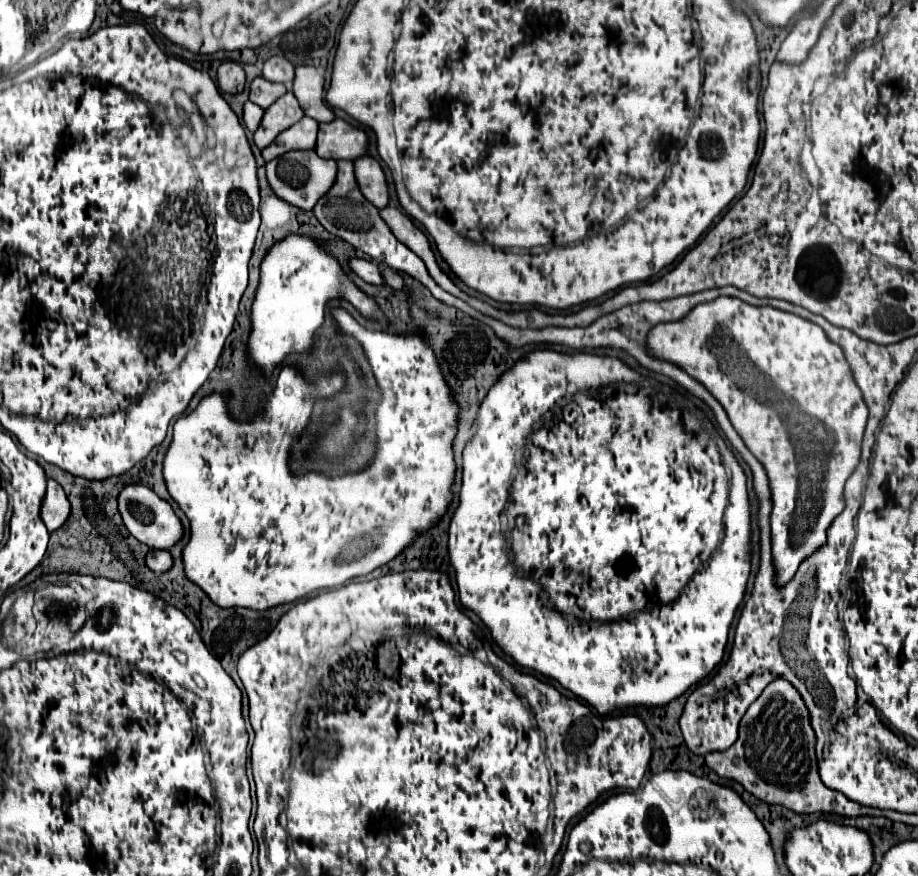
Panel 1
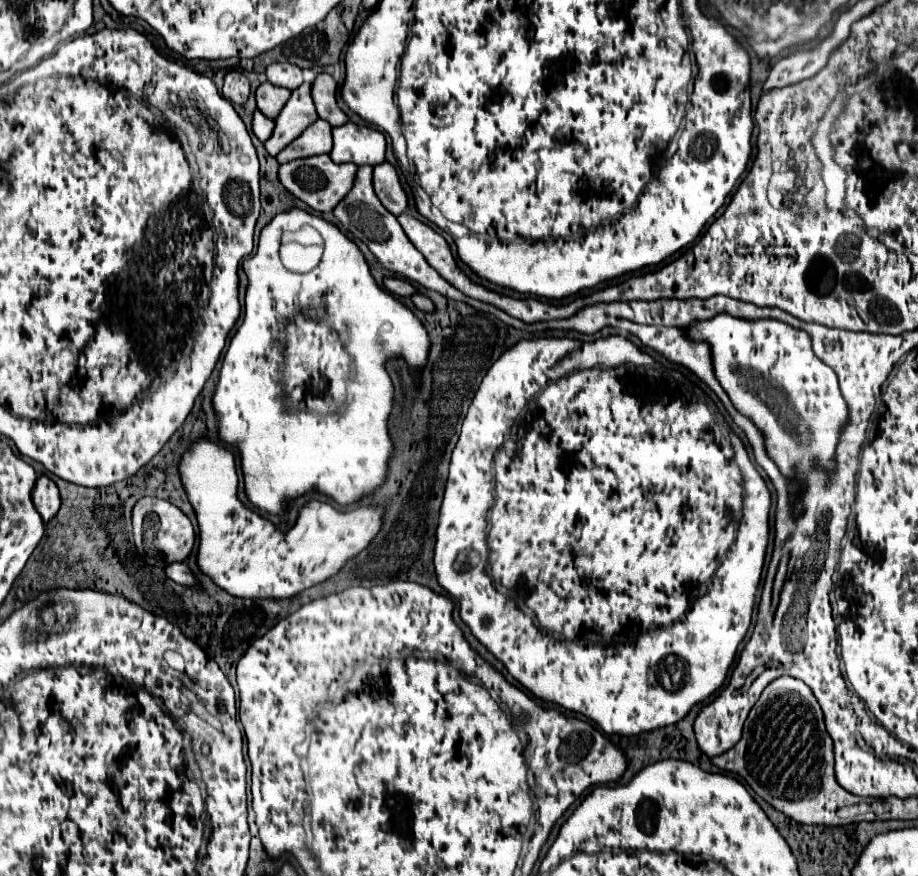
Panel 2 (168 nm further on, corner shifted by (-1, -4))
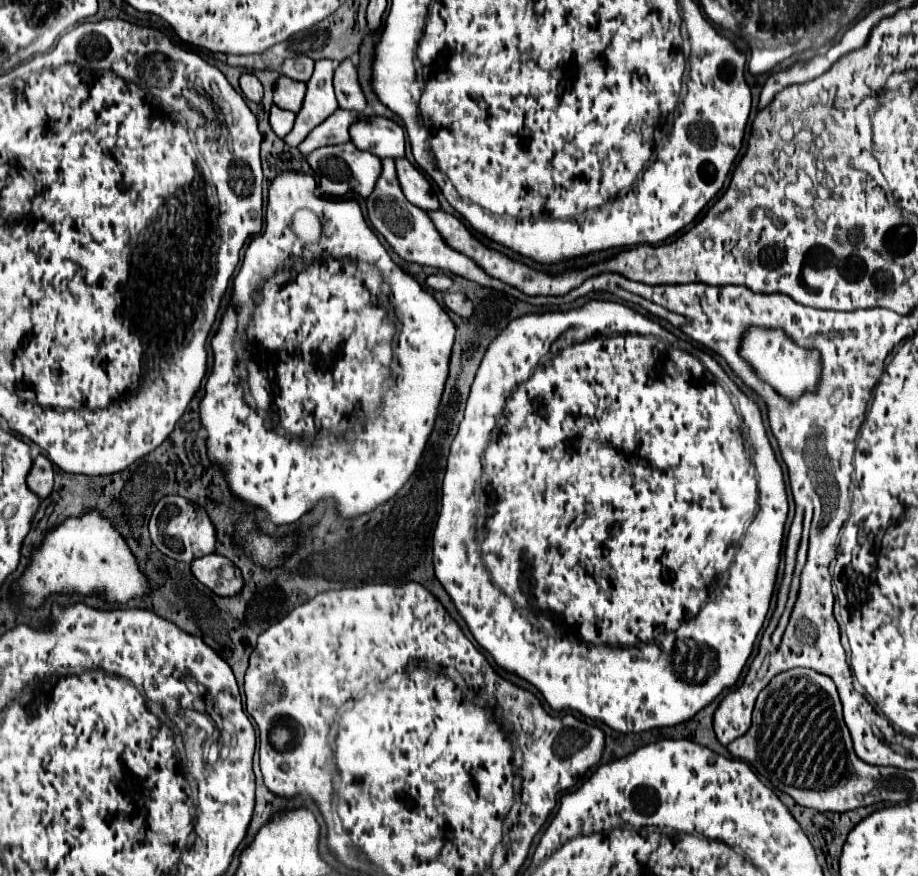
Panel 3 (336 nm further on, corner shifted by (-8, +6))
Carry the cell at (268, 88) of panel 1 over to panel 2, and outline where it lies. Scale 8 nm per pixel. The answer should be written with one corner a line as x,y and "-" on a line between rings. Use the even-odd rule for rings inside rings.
265,82
257,88
257,108
267,118
275,118
281,112
281,108
287,104
289,96
291,96
291,92
287,88
279,88
279,86

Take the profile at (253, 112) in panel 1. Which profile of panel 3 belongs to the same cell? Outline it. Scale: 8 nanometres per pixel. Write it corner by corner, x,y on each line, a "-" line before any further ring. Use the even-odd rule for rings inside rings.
274,104
272,110
270,110
270,126
272,126
274,134
280,136
280,138
284,138
284,134
288,134
288,130
292,130
294,118
296,118
296,114
292,114
288,110
282,110
282,108
278,108

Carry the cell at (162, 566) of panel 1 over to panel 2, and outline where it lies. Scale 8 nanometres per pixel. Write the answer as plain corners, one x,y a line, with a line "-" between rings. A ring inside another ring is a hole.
175,562
175,564
169,564
167,568
165,568
165,574
171,578
171,580
175,580
177,584
183,584
183,586
197,586
197,580
195,580
195,576
191,574
191,568
183,562

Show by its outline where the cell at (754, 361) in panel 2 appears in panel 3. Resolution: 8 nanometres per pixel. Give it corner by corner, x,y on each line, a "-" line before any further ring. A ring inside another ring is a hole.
750,326
740,340
738,354
750,364
754,374
772,386
772,390
788,400
796,400
806,392
814,392
818,386
816,376
822,372
822,356
816,352
816,348
804,348
798,346
784,330
772,330
772,328
760,328
760,326

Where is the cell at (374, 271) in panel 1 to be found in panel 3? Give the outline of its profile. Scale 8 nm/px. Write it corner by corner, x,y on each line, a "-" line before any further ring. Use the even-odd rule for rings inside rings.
432,274
426,278
426,286
430,286
432,290
438,290
438,292
446,292
452,288
452,280
444,274

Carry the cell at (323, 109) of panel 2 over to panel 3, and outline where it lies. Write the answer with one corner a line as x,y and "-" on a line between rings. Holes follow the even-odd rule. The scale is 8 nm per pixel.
344,60
336,72
334,72
334,90
336,90
336,100
342,110
352,110
352,112
364,112
366,100
358,84
358,74
356,68
350,60

